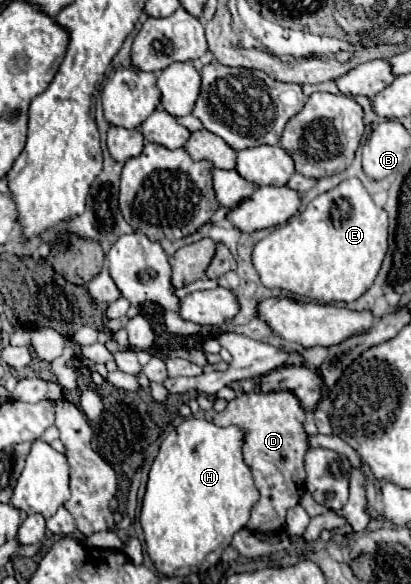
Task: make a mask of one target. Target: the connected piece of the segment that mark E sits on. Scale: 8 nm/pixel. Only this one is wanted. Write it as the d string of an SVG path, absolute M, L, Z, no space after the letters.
M347 178L337 188L317 196L303 212L291 218L285 226L275 228L269 236L259 240L253 248L253 264L261 276L263 286L267 288L291 290L293 294L301 294L325 304L349 304L361 298L373 286L377 272L381 270L383 258L387 254L387 226L387 212L371 200L361 180Z

